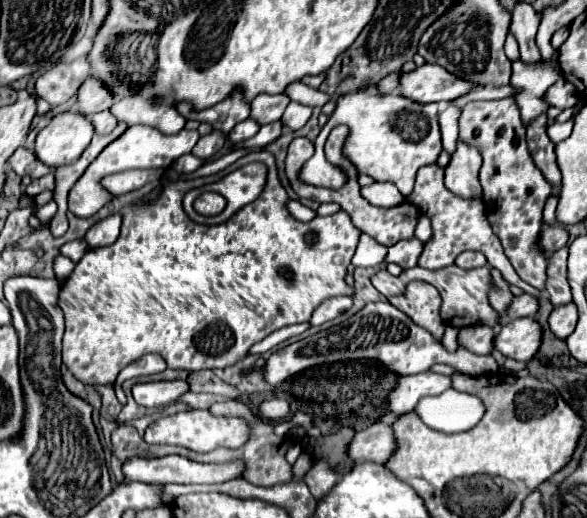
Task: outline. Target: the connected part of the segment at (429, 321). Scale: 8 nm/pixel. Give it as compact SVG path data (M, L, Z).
M411 282L403 294L391 296L389 302L395 308L401 308L409 318L413 318L413 322L427 328L435 338L441 340L445 330L445 322L439 316L441 296L431 284Z

